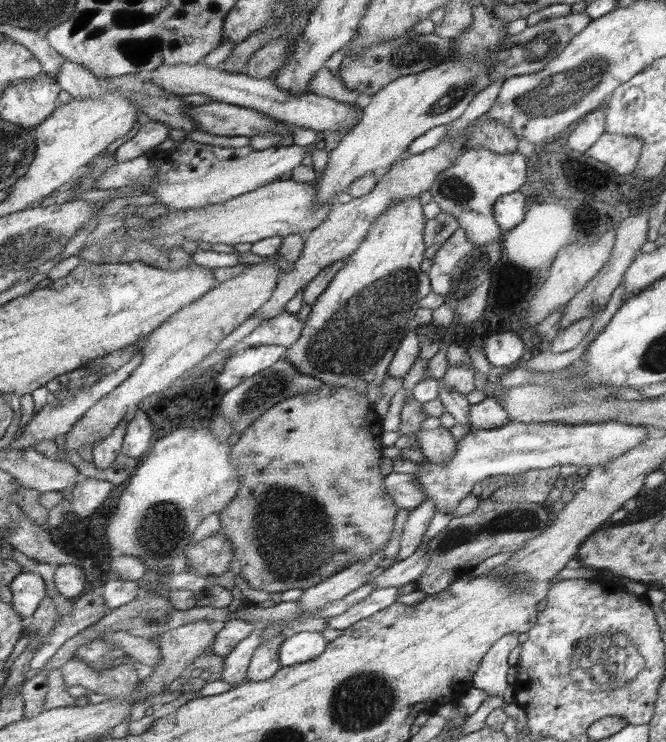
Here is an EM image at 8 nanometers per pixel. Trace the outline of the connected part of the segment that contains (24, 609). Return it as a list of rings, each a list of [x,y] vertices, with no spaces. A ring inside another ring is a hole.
[[[22,572],[9,584],[13,594],[11,604],[21,616],[32,616],[47,595],[46,582],[38,572]]]

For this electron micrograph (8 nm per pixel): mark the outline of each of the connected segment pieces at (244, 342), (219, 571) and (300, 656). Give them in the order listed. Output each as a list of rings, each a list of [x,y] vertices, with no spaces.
[[[284,311],[274,318],[264,319],[246,338],[241,340],[241,347],[276,345],[290,347],[301,338],[305,325],[297,314]]]
[[[219,532],[216,536],[208,536],[196,544],[190,544],[183,560],[188,560],[194,572],[209,578],[222,576],[230,569],[230,562],[234,560],[233,554],[233,545]]]
[[[321,632],[291,633],[281,644],[280,661],[282,667],[304,664],[316,660],[325,651],[329,642]]]

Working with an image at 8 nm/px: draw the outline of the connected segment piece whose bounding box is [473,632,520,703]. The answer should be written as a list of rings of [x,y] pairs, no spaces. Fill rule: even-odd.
[[[510,632],[498,639],[482,659],[474,676],[474,687],[488,692],[488,696],[502,696],[506,703],[514,703],[514,688],[508,684],[508,654],[520,644],[518,632]]]

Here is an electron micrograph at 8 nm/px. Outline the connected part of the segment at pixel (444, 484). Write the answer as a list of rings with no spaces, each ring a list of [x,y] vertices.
[[[510,421],[501,428],[472,429],[464,439],[457,442],[456,453],[446,465],[428,461],[426,464],[419,464],[421,468],[415,473],[417,482],[426,493],[426,499],[432,499],[432,503],[436,505],[436,512],[422,538],[421,546],[430,543],[434,536],[449,527],[460,500],[472,493],[475,484],[486,478],[500,475],[515,476],[529,470],[559,468],[567,464],[579,468],[596,468],[608,464],[610,460],[617,459],[625,452],[632,451],[638,444],[644,444],[645,436],[648,436],[646,427],[620,421],[580,425],[525,424]]]

